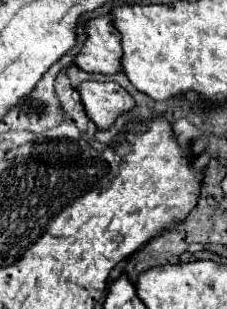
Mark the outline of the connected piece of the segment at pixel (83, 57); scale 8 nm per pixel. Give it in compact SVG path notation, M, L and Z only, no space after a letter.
M94 18L86 22L88 40L76 56L76 66L86 72L118 74L122 72L122 46L120 32L110 18Z

